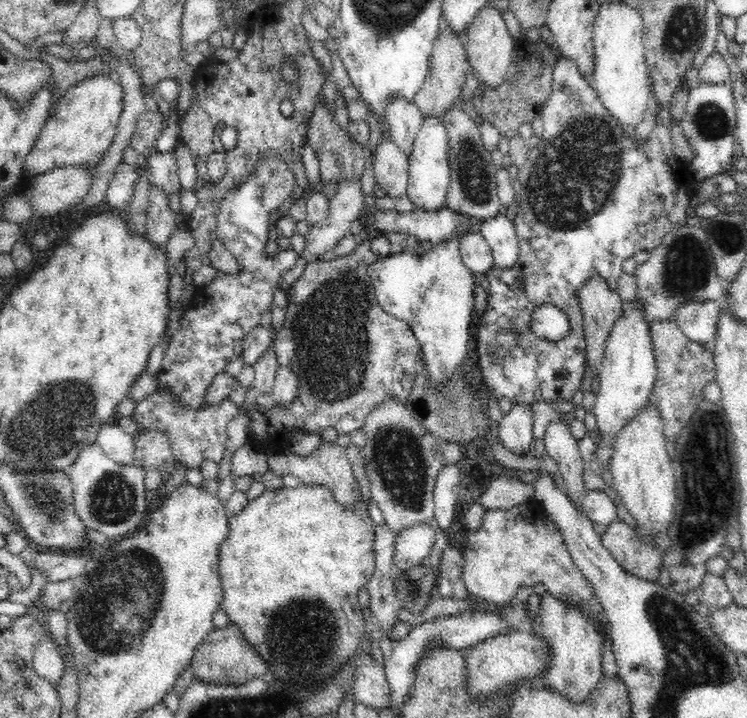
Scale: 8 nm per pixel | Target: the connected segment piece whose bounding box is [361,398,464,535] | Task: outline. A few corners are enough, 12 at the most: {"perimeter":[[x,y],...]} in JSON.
{"perimeter":[[388,398],[366,417],[370,499],[396,535],[428,523],[464,450]]}

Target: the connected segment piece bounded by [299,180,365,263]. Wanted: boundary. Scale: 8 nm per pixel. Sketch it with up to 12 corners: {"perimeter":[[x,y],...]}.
{"perimeter":[[344,180],[328,214],[304,235],[299,256],[330,256],[359,218],[365,195],[359,180]]}

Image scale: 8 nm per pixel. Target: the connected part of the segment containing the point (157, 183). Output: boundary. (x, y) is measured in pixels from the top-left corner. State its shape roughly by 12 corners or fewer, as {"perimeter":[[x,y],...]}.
{"perimeter":[[173,150],[152,151],[146,175],[166,194],[179,192],[181,180]]}

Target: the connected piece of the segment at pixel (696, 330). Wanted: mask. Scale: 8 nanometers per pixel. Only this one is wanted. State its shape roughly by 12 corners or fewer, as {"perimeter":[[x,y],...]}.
{"perimeter":[[719,300],[684,302],[675,322],[692,342],[717,333]]}

